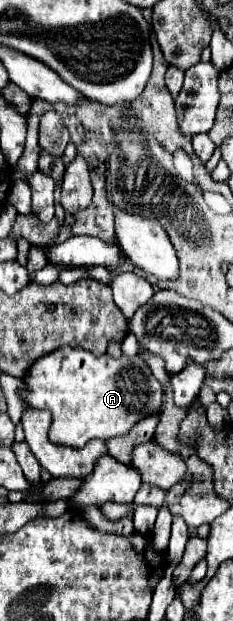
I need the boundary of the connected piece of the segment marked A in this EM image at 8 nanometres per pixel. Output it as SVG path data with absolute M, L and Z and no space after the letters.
M59 348L39 358L25 378L25 400L31 408L49 410L53 416L49 440L83 448L89 440L109 440L127 434L135 422L161 412L163 386L143 358L93 356L83 348Z

